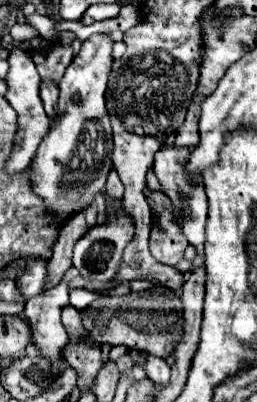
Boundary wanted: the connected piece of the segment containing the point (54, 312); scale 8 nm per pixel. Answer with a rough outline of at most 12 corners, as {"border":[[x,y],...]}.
{"border":[[70,267],[56,287],[28,299],[22,317],[34,345],[60,375],[68,333],[60,313],[68,305]]}

